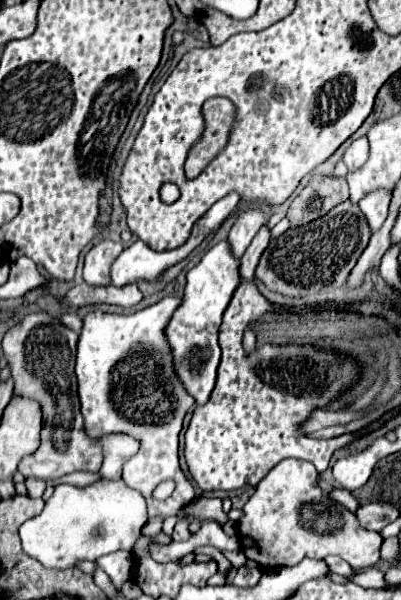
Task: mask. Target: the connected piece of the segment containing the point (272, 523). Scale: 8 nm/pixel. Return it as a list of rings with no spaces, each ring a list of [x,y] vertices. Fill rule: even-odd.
[[[280,461],[260,481],[242,511],[242,517],[236,521],[242,553],[264,569],[294,567],[304,557],[324,559],[326,555],[342,557],[354,571],[368,569],[380,561],[380,533],[364,529],[352,511],[330,499],[318,485],[314,465],[306,461]]]

